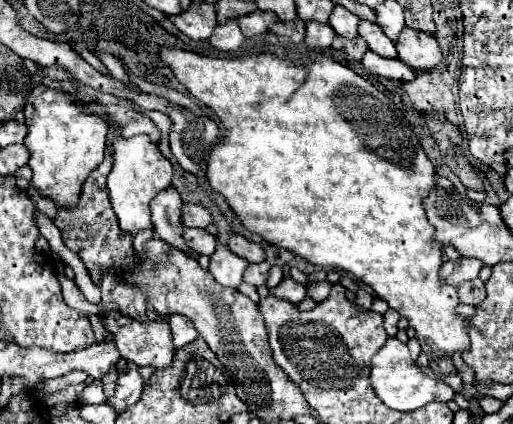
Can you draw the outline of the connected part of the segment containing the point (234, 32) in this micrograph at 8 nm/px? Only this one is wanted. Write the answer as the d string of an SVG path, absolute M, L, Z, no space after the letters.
M227 20L225 24L219 24L217 30L213 30L209 42L217 50L233 52L233 50L239 50L241 48L241 44L245 42L245 36L241 34L241 30L237 26L237 20Z

